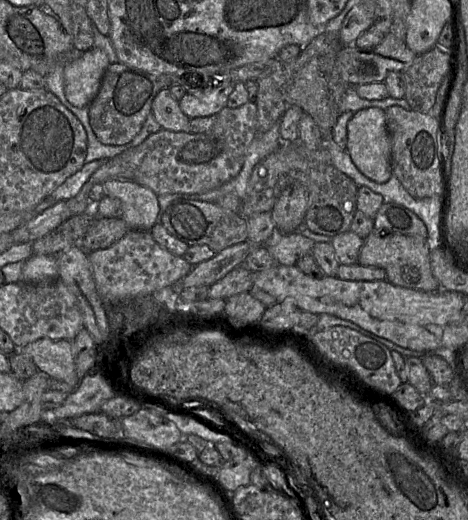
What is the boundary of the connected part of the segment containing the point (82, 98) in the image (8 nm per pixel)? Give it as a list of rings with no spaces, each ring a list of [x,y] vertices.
[[[93,47],[64,66],[64,92],[78,108],[90,106],[96,97],[110,61],[101,49]]]

